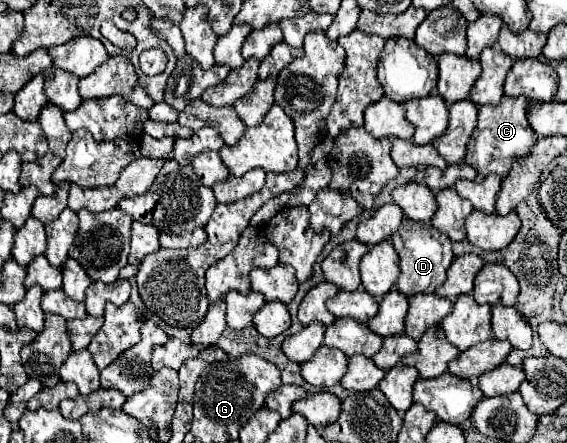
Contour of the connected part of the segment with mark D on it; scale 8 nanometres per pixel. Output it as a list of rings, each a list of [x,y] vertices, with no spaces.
[[[403,218],[399,230],[391,236],[391,242],[393,242],[393,246],[401,258],[399,260],[401,272],[393,284],[395,290],[403,292],[405,296],[413,296],[419,292],[425,292],[425,294],[435,292],[439,286],[445,284],[445,278],[447,278],[445,272],[453,262],[453,252],[451,252],[451,240],[443,232]]]

